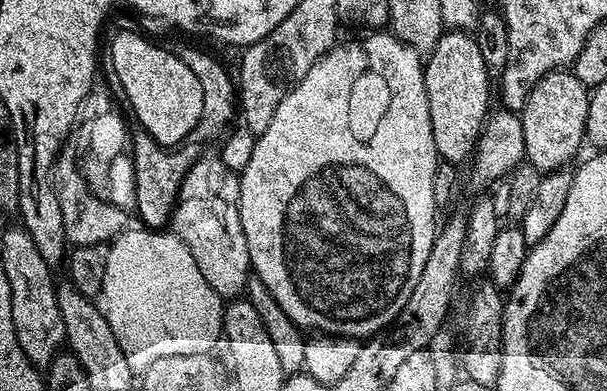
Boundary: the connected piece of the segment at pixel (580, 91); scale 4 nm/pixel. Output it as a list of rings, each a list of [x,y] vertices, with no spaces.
[[[559,70],[541,76],[528,94],[528,102],[520,113],[525,163],[543,174],[565,169],[569,165],[566,163],[584,148],[589,101],[590,92],[580,82],[580,78],[574,76],[573,71]]]

